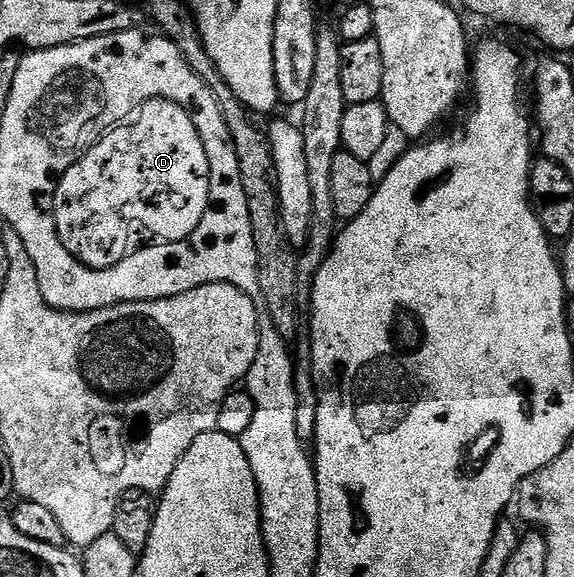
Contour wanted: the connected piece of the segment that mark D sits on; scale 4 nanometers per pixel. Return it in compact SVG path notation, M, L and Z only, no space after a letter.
M168 99L145 101L130 114L125 123L110 130L101 141L94 142L75 165L58 180L54 196L54 218L60 243L75 259L93 269L107 269L122 256L127 224L138 219L176 240L188 241L204 211L210 206L210 168L204 143L194 126L191 110Z

